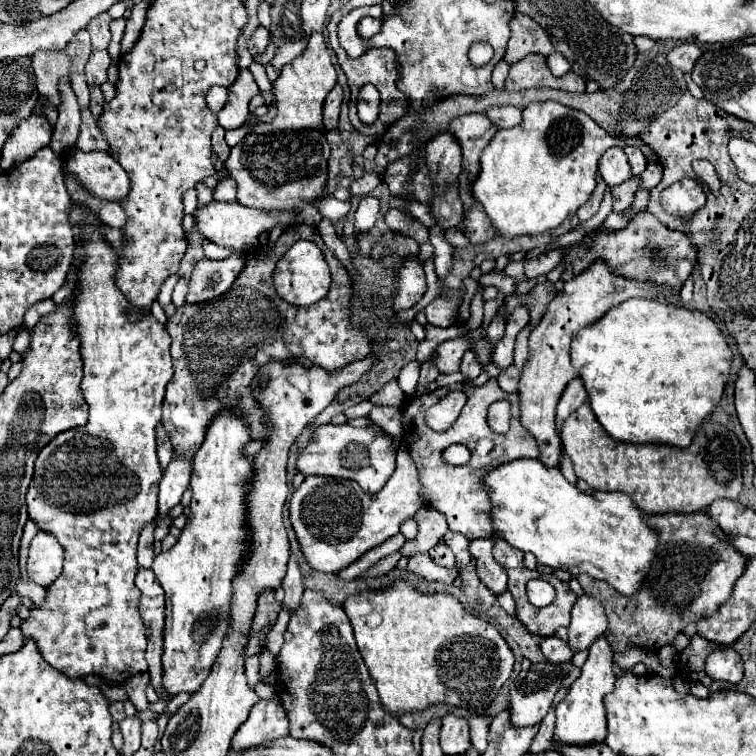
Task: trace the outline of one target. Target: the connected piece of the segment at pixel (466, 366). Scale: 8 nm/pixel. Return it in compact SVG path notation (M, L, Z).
M466 351L466 353L464 353L462 363L460 363L460 373L462 373L466 379L476 379L476 377L482 373L482 367L480 367L480 363L476 361L474 351Z

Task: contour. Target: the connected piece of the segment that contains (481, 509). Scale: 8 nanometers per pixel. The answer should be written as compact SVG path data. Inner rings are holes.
M488 379L484 385L476 387L476 385L458 385L460 391L466 393L468 401L458 417L458 421L448 429L448 431L432 431L430 427L426 427L424 423L424 413L428 407L432 407L434 403L438 403L438 399L442 399L450 387L440 387L432 393L424 393L420 397L410 397L402 407L402 429L406 433L406 445L408 445L408 453L418 469L418 477L422 483L422 499L426 505L434 507L436 511L440 511L446 521L450 531L462 533L468 539L478 539L478 537L488 537L490 535L490 501L488 501L488 493L482 485L482 477L496 469L498 465L506 463L506 461L514 461L514 459L522 459L522 457L538 457L538 443L534 441L534 437L520 425L520 411L518 411L518 395L516 393L504 393L498 387L496 379ZM506 399L510 401L510 431L504 435L494 433L488 427L488 407L494 401ZM460 443L466 445L470 449L470 461L466 465L450 465L442 459L442 453L446 447Z

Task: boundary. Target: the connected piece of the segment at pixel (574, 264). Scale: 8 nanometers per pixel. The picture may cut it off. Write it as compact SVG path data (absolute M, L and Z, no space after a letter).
M644 211L636 215L628 227L620 231L596 231L596 239L592 243L580 241L578 245L572 245L568 257L562 257L560 265L564 267L562 281L570 281L578 277L582 271L586 271L596 259L604 261L608 265L608 271L614 275L620 275L624 279L634 281L650 281L654 285L668 285L672 289L672 295L666 297L668 303L678 305L680 303L680 289L684 281L690 277L692 269L696 267L696 251L690 247L690 239L686 239L680 231L672 231L666 225L662 225L652 213Z

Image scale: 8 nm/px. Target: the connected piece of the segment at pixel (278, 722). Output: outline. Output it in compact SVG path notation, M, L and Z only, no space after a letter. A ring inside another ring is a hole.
M260 699L242 723L238 727L230 753L236 755L242 751L242 747L254 747L258 743L264 743L264 739L278 739L288 735L288 717L284 713L284 707L278 699Z

